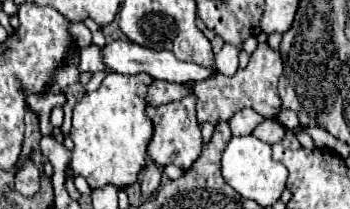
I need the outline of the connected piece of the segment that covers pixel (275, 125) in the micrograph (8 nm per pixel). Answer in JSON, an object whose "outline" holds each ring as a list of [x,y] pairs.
{"outline":[[[263,120],[255,128],[255,134],[259,134],[257,138],[261,138],[267,144],[275,144],[275,142],[283,140],[283,136],[287,134],[287,128],[279,120]]]}

